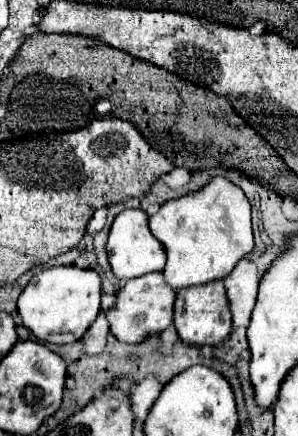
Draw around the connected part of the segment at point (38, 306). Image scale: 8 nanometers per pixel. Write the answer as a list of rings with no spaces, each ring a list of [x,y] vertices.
[[[52,266],[40,270],[18,298],[18,314],[22,324],[32,330],[36,338],[50,344],[70,344],[80,340],[92,326],[100,312],[102,280],[94,270],[76,266]]]

